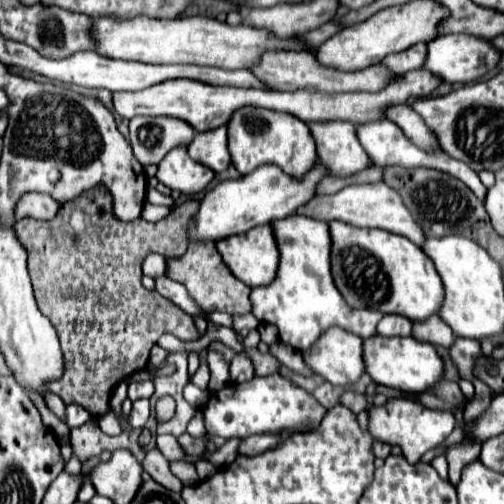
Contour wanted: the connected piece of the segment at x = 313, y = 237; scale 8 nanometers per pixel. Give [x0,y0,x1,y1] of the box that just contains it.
[251,214,383,352]

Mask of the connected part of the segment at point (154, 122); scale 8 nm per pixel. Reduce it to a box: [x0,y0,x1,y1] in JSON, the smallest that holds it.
[129,116,195,166]

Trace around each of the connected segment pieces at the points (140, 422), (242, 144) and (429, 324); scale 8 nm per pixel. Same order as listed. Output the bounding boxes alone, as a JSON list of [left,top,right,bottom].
[[127,398,151,428],[227,106,319,178],[411,316,455,348]]

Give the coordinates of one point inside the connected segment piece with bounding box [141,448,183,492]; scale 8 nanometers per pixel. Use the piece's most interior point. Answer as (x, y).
(155, 464)

